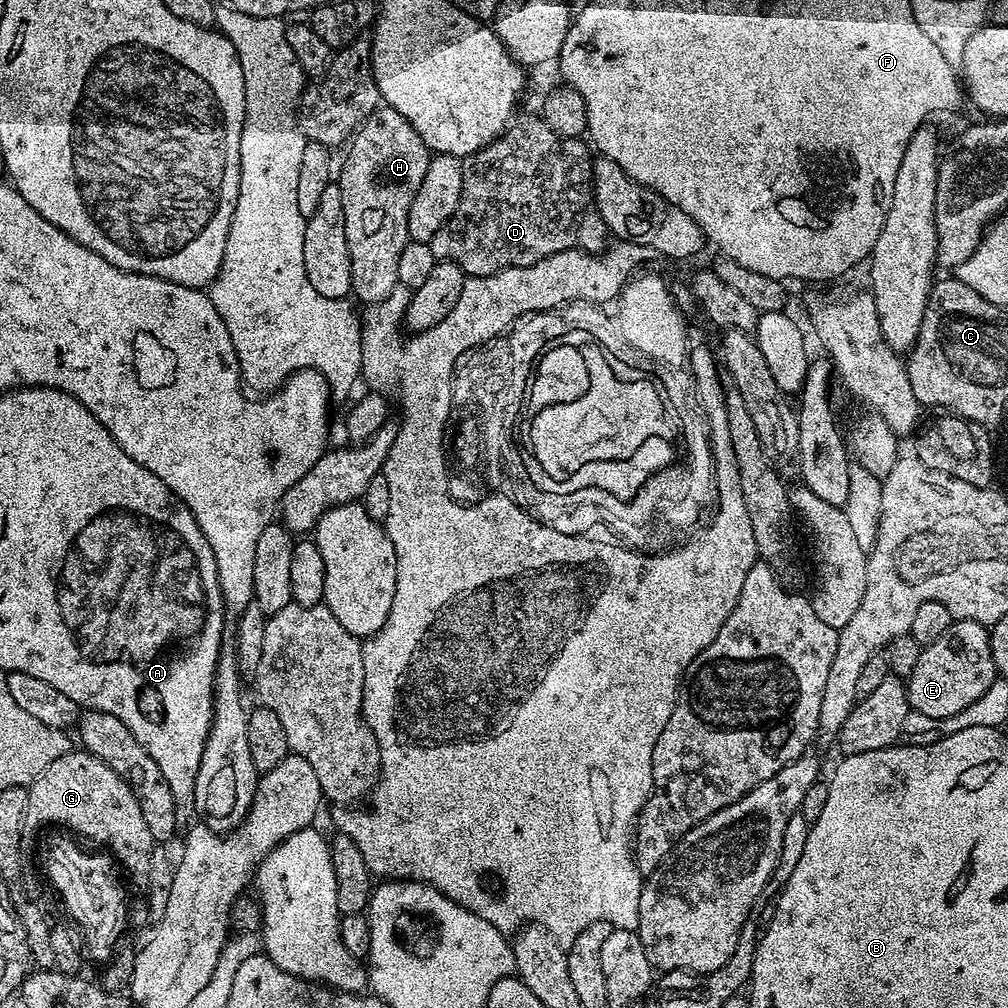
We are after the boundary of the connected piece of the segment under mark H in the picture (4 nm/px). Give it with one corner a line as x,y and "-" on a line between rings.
387,106
375,108
365,118
348,150
344,169
338,172
338,183
342,190
342,210
346,210
351,295
367,306
382,302
382,298
390,298
399,285
398,260
409,242
410,204
414,194
418,194
418,186
422,186
422,180
426,178
433,153
426,142
422,142
418,130
414,130
398,110

